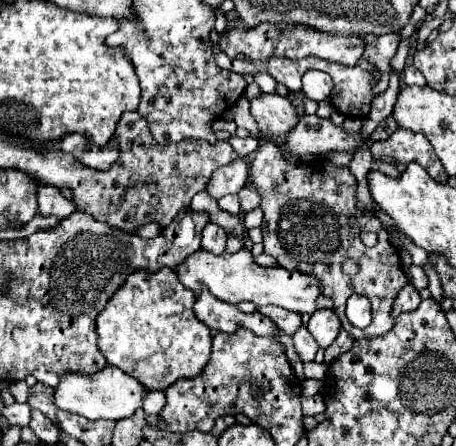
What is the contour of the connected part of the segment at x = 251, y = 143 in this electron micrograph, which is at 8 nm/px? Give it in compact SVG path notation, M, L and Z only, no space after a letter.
M231 136L229 138L229 144L233 146L233 150L239 154L239 156L249 156L257 150L259 142L257 138L237 138L237 136Z

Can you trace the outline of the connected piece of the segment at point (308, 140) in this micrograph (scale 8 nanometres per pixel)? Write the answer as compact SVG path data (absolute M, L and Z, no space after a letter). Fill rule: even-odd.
M303 116L299 124L289 132L281 150L295 156L325 156L329 152L357 154L365 144L373 142L369 142L369 138L361 138L361 132L349 134L343 126L335 126L329 118Z

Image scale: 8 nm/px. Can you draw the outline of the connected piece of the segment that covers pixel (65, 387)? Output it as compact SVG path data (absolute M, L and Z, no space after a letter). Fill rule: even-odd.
M105 366L101 372L89 376L87 374L61 376L59 386L55 388L55 406L85 416L87 420L123 420L143 406L145 394L147 390L133 376L113 366Z

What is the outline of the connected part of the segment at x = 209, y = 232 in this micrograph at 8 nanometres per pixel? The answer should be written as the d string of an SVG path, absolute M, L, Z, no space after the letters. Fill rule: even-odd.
M209 222L205 228L203 228L203 242L201 242L201 248L213 252L213 254L221 254L225 250L225 240L227 240L227 234L221 226Z

